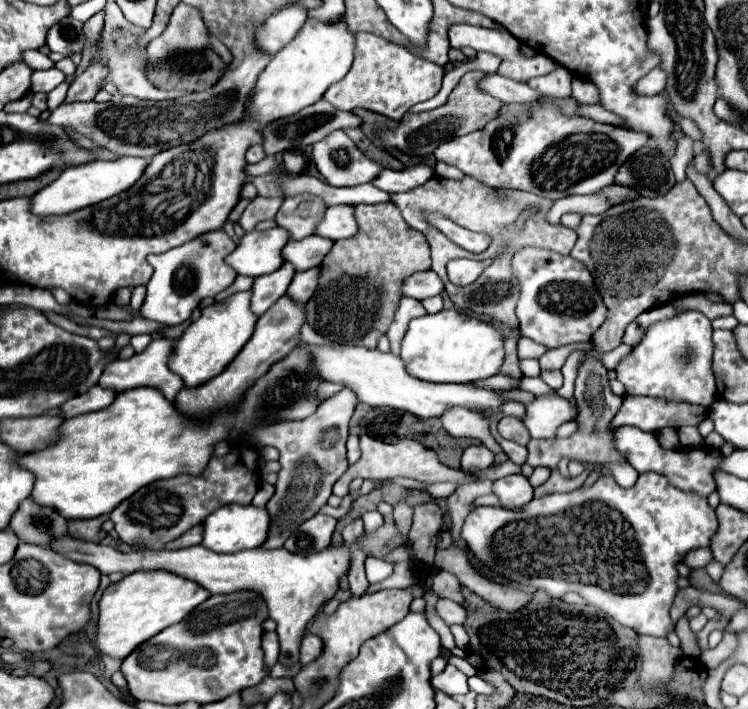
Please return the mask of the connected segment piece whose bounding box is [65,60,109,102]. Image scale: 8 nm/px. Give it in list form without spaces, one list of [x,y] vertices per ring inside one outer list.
[[[93,60],[87,66],[87,70],[83,74],[79,74],[75,78],[75,82],[69,86],[65,102],[87,102],[87,100],[93,100],[95,94],[101,90],[103,80],[107,78],[107,74],[109,74],[109,68],[103,66],[101,62]]]

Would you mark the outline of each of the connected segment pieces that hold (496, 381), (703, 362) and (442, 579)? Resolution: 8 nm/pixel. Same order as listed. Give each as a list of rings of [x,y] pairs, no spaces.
[[[497,374],[493,378],[478,380],[473,384],[482,388],[495,388],[495,390],[513,390],[513,388],[519,388],[519,378],[511,378],[507,374]]]
[[[687,310],[671,320],[657,322],[649,326],[645,338],[617,366],[617,380],[625,384],[629,396],[659,396],[667,400],[685,400],[709,408],[715,402],[717,394],[715,376],[711,370],[711,334],[711,320],[697,310]]]
[[[441,570],[437,576],[435,576],[435,580],[433,580],[433,592],[439,596],[439,598],[449,598],[449,600],[453,600],[453,602],[457,602],[457,604],[465,604],[465,598],[463,598],[463,594],[461,594],[461,584],[459,584],[459,580],[455,578],[455,576],[451,576],[449,572],[445,572],[445,570]]]

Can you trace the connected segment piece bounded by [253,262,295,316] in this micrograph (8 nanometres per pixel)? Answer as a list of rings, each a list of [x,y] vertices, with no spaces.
[[[285,262],[273,274],[265,274],[265,276],[255,278],[255,284],[253,284],[253,312],[257,316],[261,316],[265,310],[269,310],[287,292],[293,276],[295,276],[293,264]]]

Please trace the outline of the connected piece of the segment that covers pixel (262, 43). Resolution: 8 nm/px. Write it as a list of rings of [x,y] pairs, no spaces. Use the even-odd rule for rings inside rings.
[[[291,4],[281,12],[267,18],[267,22],[257,30],[257,44],[267,54],[277,54],[285,44],[289,44],[307,20],[307,8]]]

